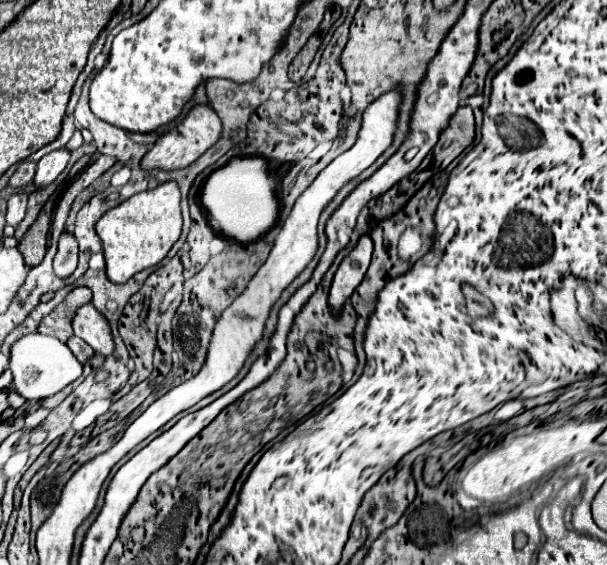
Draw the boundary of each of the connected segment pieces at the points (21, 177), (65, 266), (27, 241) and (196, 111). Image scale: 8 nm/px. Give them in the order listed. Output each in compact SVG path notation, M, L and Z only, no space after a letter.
M22 162L22 164L16 168L16 172L12 174L12 178L8 180L8 186L20 188L20 186L30 184L32 178L34 178L34 170L36 170L36 164L34 164L34 162Z
M64 232L58 240L58 252L54 256L54 272L60 278L68 278L78 266L78 244L74 234Z
M52 202L44 206L38 220L30 226L30 230L24 234L24 238L18 244L18 250L22 252L24 262L30 268L38 266L46 254L46 238L48 238L50 222L52 222Z
M196 104L188 116L180 122L180 126L176 130L170 130L166 134L162 134L156 144L152 146L152 150L142 158L142 168L144 170L178 170L178 168L186 168L188 164L192 164L198 156L202 156L218 138L220 138L220 118L218 114L208 106L208 104Z

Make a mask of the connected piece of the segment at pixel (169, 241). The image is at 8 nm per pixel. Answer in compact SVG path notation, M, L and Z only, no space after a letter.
M164 182L154 190L134 194L132 198L110 208L96 224L106 258L106 274L114 284L128 282L134 274L156 266L168 254L182 232L180 190L174 182Z

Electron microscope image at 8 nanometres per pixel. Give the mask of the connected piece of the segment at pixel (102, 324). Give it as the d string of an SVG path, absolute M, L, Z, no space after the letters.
M84 304L82 308L78 308L72 320L72 328L74 334L82 338L86 344L90 344L96 352L102 352L104 356L112 354L114 342L112 342L110 326L106 318L92 304Z

